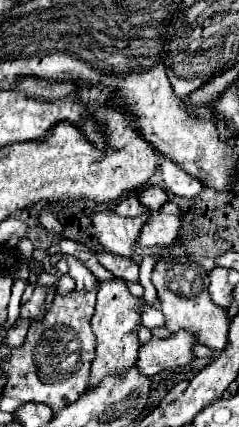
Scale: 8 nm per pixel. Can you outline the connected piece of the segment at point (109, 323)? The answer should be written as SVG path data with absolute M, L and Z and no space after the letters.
M111 278L101 282L97 292L95 314L91 318L91 328L93 334L97 336L97 352L95 352L95 362L91 366L89 386L95 386L107 374L123 374L127 366L137 362L137 352L141 348L137 332L141 328L141 310L145 306L147 304L143 298L135 298L129 292L127 282L123 278Z

